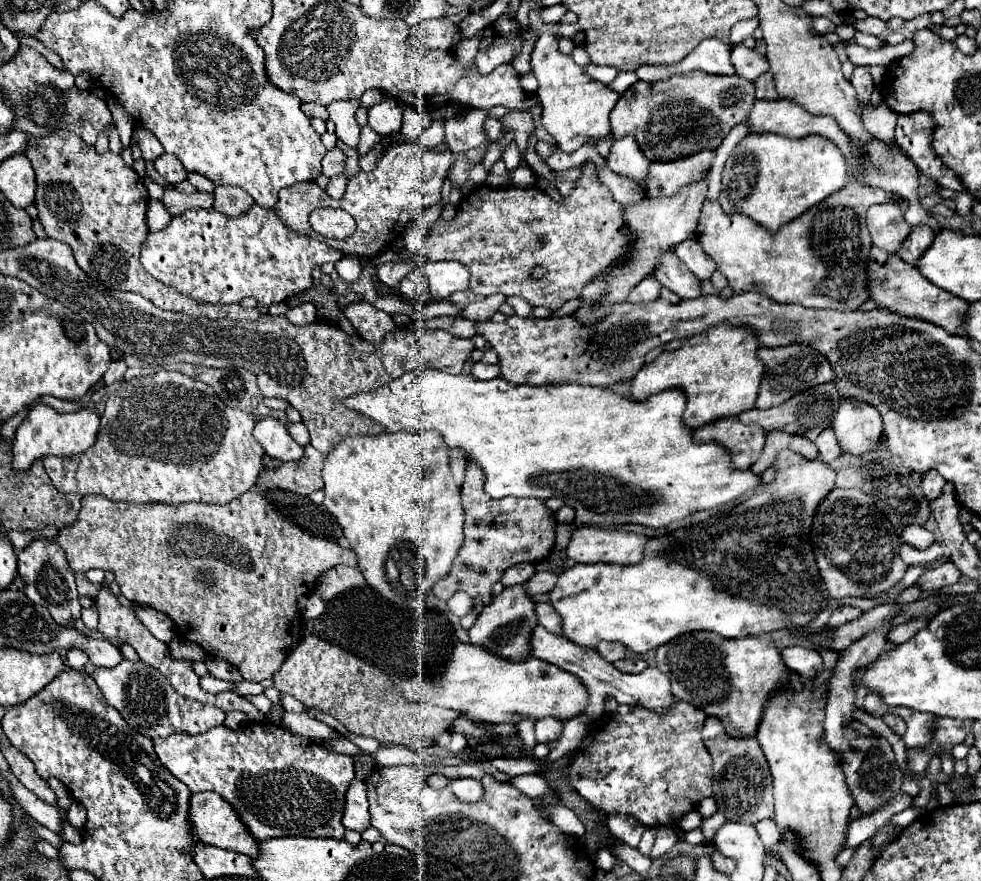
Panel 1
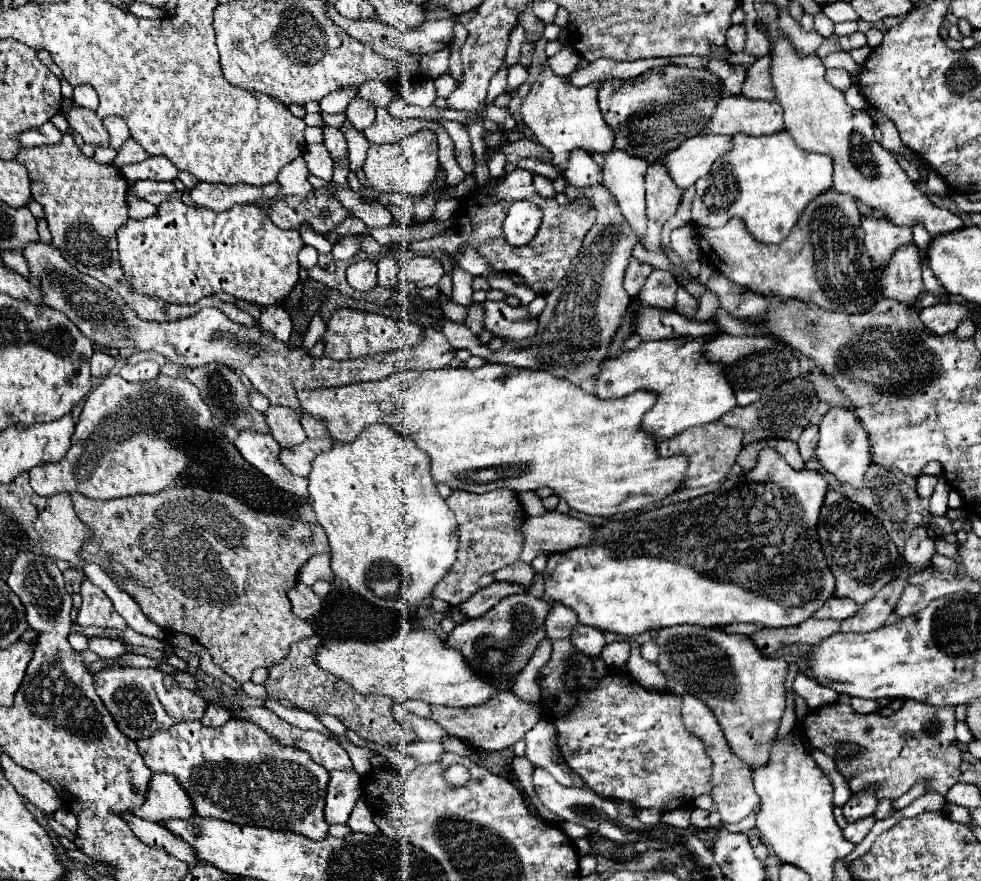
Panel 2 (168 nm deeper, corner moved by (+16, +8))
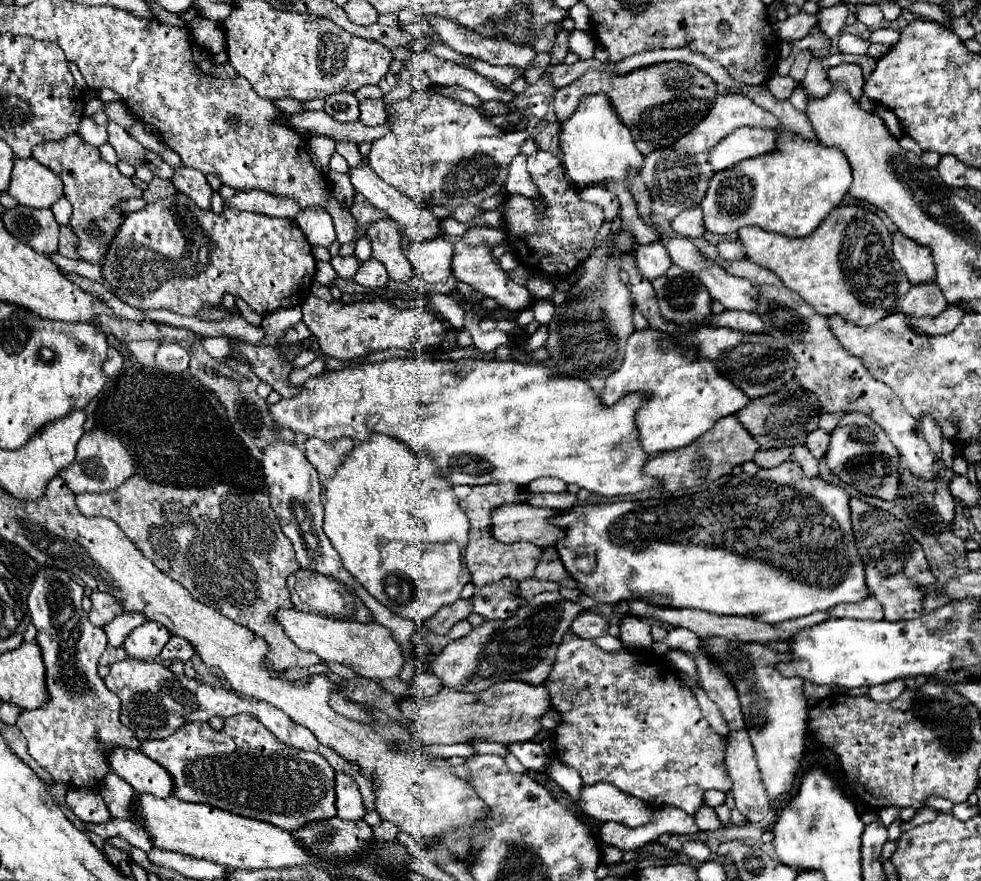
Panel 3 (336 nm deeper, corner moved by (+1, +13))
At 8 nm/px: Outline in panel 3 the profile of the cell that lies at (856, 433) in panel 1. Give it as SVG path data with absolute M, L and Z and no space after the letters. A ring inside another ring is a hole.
M857 411L843 415L839 425L831 433L825 461L829 471L837 475L845 485L851 485L865 495L873 495L885 501L893 501L897 497L901 483L899 451L895 449L895 445L891 445L883 429L879 429L879 425L875 425L875 421L871 421L867 415Z

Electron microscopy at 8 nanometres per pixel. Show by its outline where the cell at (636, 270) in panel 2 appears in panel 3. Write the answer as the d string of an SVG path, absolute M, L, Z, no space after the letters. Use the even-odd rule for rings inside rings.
M653 241L653 243L647 243L647 245L637 245L635 257L637 257L637 267L641 269L641 273L647 279L661 277L673 263L661 241Z

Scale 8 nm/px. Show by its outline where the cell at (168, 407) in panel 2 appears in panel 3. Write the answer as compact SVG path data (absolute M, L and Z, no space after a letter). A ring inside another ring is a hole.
M93 429L91 433L85 433L81 437L73 465L63 469L59 475L67 481L69 489L75 495L79 495L79 493L103 493L103 491L115 489L125 479L129 479L133 473L135 473L135 461L123 449L121 441L117 437L113 437L111 433L105 433L101 429Z

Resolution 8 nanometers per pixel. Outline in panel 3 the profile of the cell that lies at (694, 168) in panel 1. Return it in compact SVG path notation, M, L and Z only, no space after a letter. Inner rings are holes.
M739 127L727 135L709 155L709 163L715 171L723 171L739 161L773 153L777 149L779 131L773 129L753 129Z

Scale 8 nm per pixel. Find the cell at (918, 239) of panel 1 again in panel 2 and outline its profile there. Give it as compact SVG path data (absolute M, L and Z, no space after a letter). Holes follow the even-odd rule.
M916 244L900 246L896 254L892 254L878 286L884 292L884 298L894 298L902 304L912 306L916 298L924 292L922 284L922 262Z

